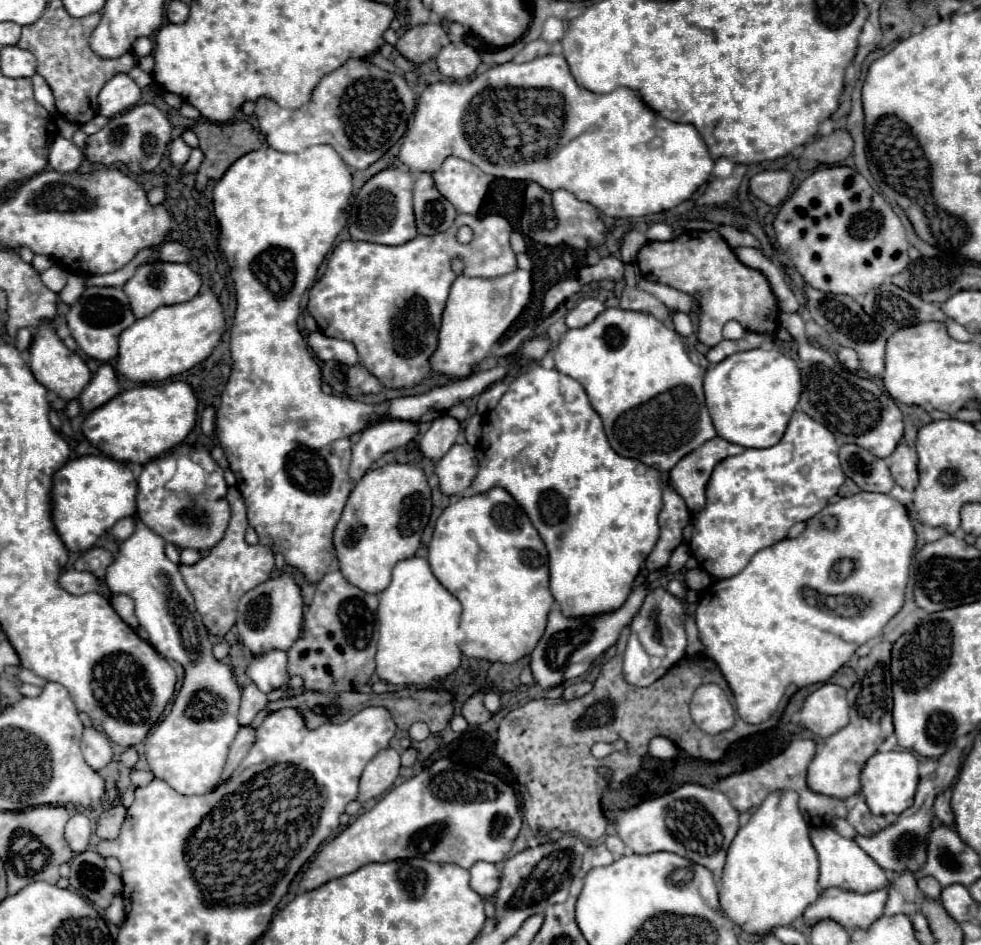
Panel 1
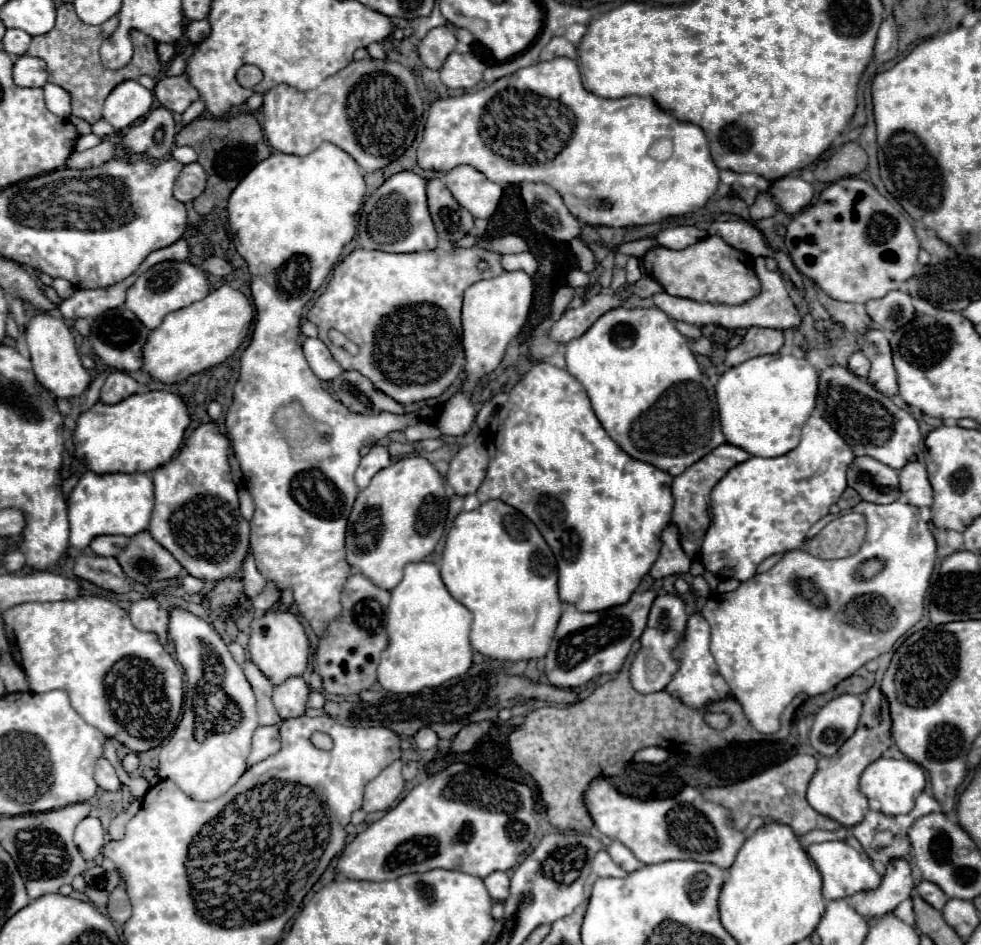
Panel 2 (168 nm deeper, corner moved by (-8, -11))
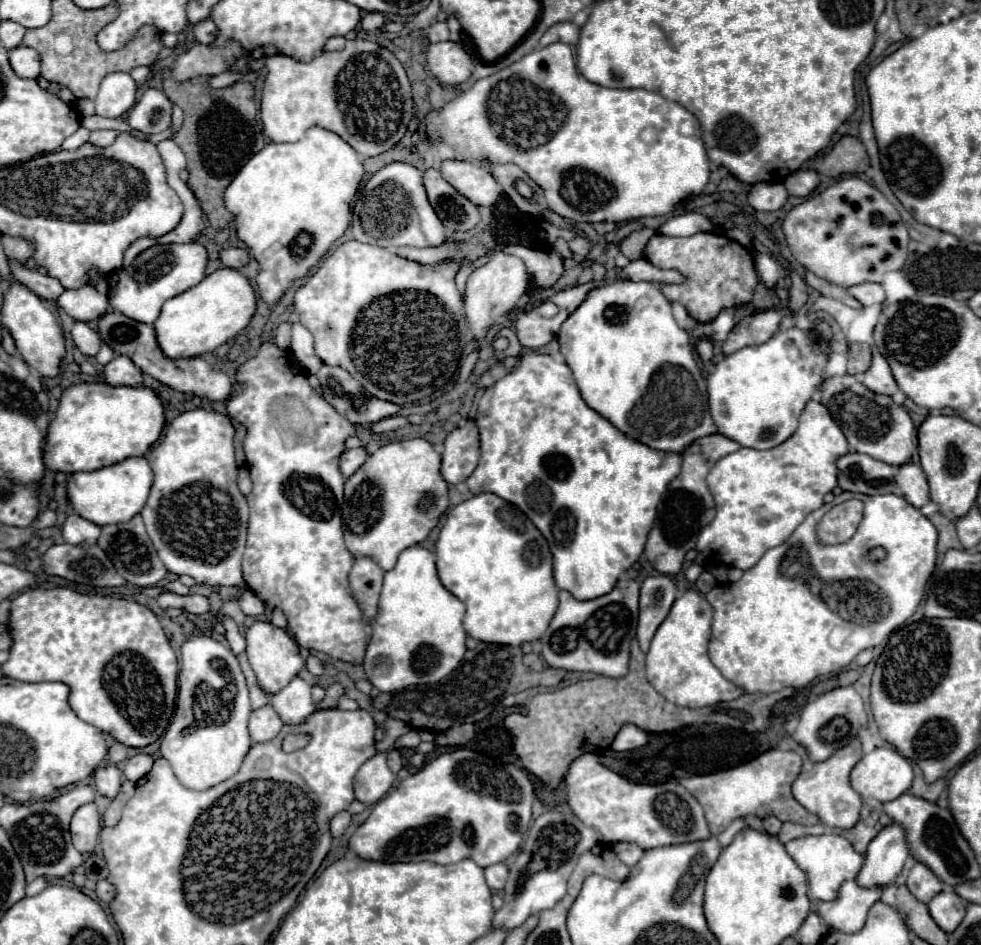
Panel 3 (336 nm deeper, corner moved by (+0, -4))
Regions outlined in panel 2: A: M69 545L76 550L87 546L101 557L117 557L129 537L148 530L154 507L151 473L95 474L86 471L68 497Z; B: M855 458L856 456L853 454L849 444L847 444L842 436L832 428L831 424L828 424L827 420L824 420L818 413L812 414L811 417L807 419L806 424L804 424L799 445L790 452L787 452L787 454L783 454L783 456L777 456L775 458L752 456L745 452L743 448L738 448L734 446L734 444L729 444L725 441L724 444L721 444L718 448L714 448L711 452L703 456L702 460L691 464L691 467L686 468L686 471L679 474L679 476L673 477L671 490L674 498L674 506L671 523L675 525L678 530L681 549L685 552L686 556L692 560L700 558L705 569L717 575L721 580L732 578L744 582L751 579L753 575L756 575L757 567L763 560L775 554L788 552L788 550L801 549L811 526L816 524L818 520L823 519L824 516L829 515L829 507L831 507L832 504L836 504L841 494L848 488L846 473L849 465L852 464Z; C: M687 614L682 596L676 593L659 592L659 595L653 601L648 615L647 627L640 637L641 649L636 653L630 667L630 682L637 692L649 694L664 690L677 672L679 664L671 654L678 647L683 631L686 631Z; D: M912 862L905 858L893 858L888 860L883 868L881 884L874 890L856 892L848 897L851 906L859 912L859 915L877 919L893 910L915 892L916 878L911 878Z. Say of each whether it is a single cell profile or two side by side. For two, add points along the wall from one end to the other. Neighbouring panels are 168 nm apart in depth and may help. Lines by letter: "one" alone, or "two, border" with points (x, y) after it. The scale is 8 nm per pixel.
A: two, border (128, 537), (119, 534), (97, 535), (88, 546)
B: two, border (750, 457), (737, 463), (710, 492), (711, 521), (699, 549), (700, 558)
C: one
D: one

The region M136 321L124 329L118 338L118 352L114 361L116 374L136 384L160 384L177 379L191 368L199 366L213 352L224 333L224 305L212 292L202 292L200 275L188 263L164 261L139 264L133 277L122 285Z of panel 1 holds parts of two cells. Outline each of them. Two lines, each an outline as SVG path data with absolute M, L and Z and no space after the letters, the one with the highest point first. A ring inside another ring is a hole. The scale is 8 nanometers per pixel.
M146 261L139 264L133 277L122 285L122 289L127 295L136 319L139 319L147 317L159 307L191 301L202 290L202 280L188 263Z
M200 291L191 301L162 306L147 317L136 319L135 324L119 335L118 352L114 361L116 374L136 384L160 384L177 379L191 368L199 366L211 355L226 329L223 307L214 293Z

